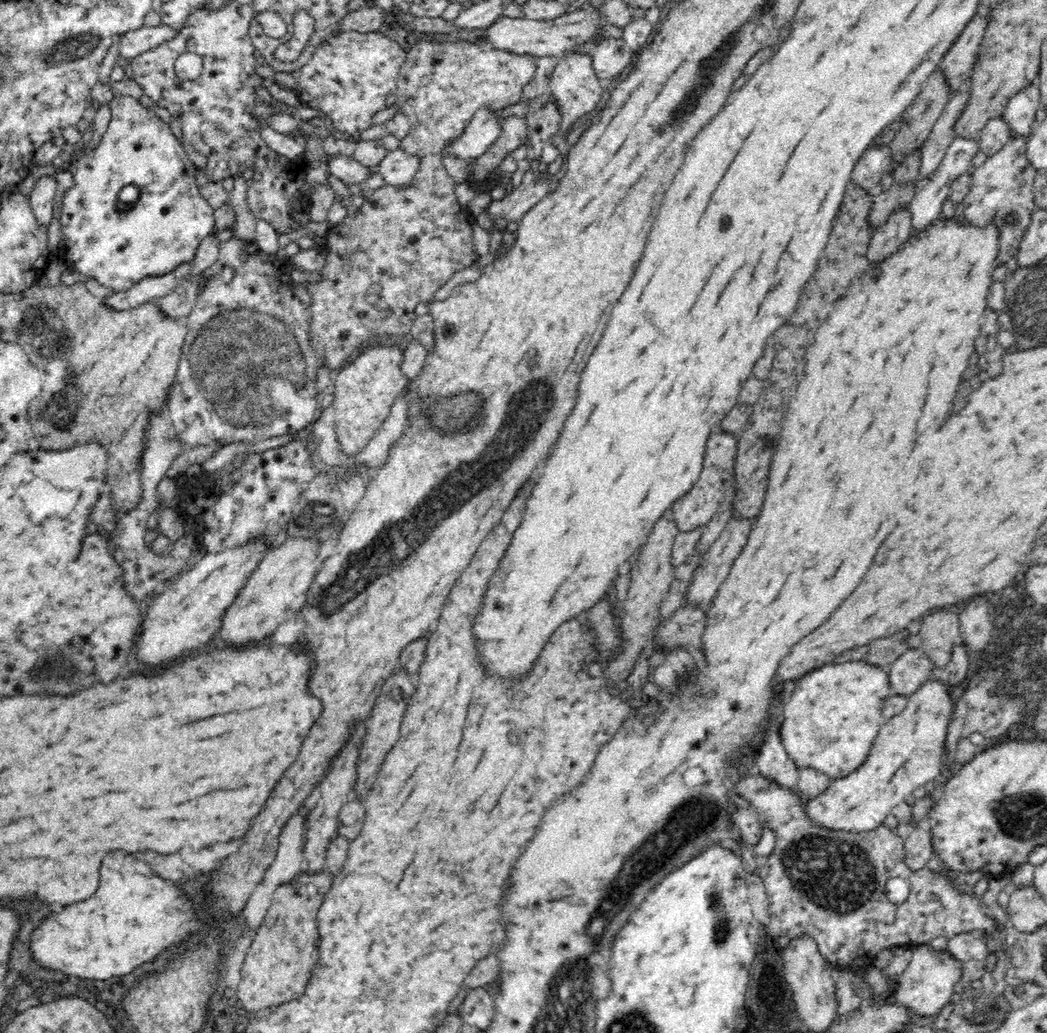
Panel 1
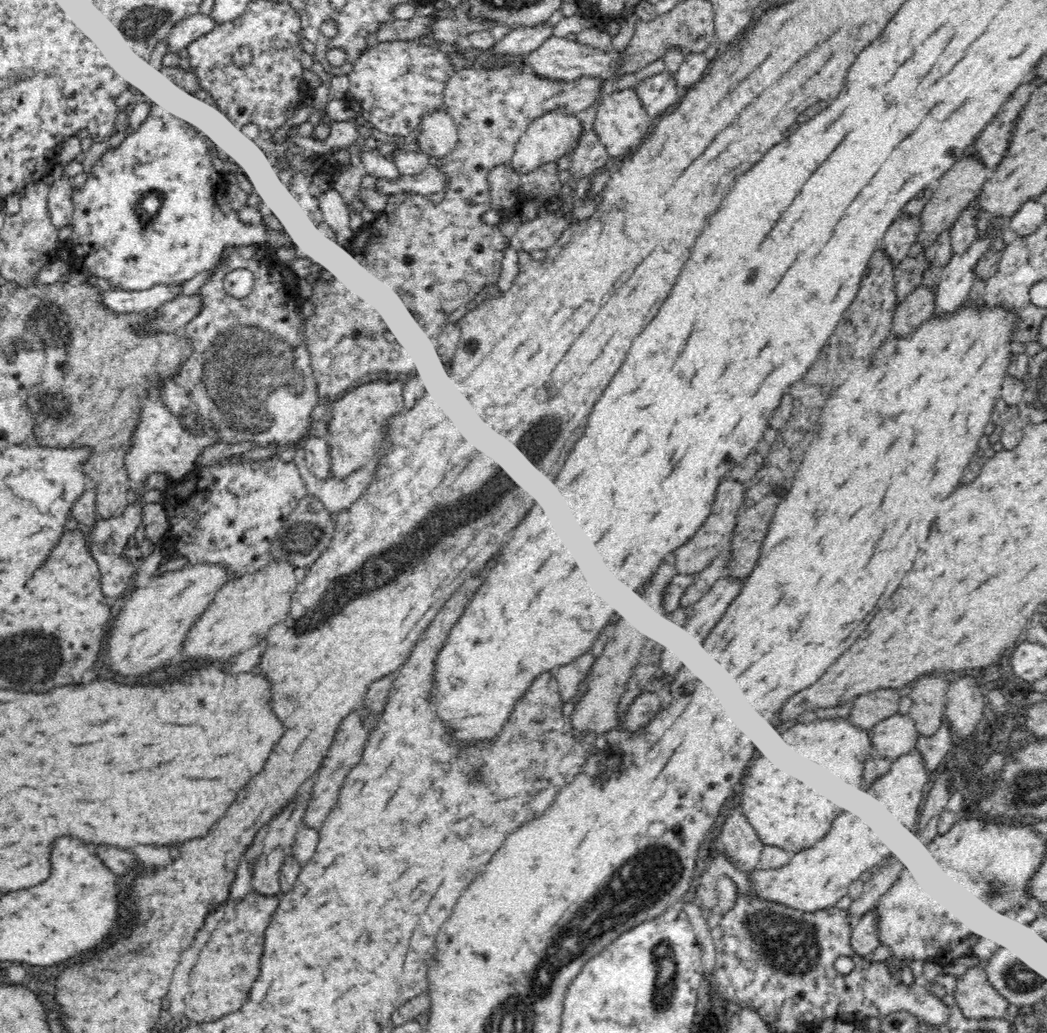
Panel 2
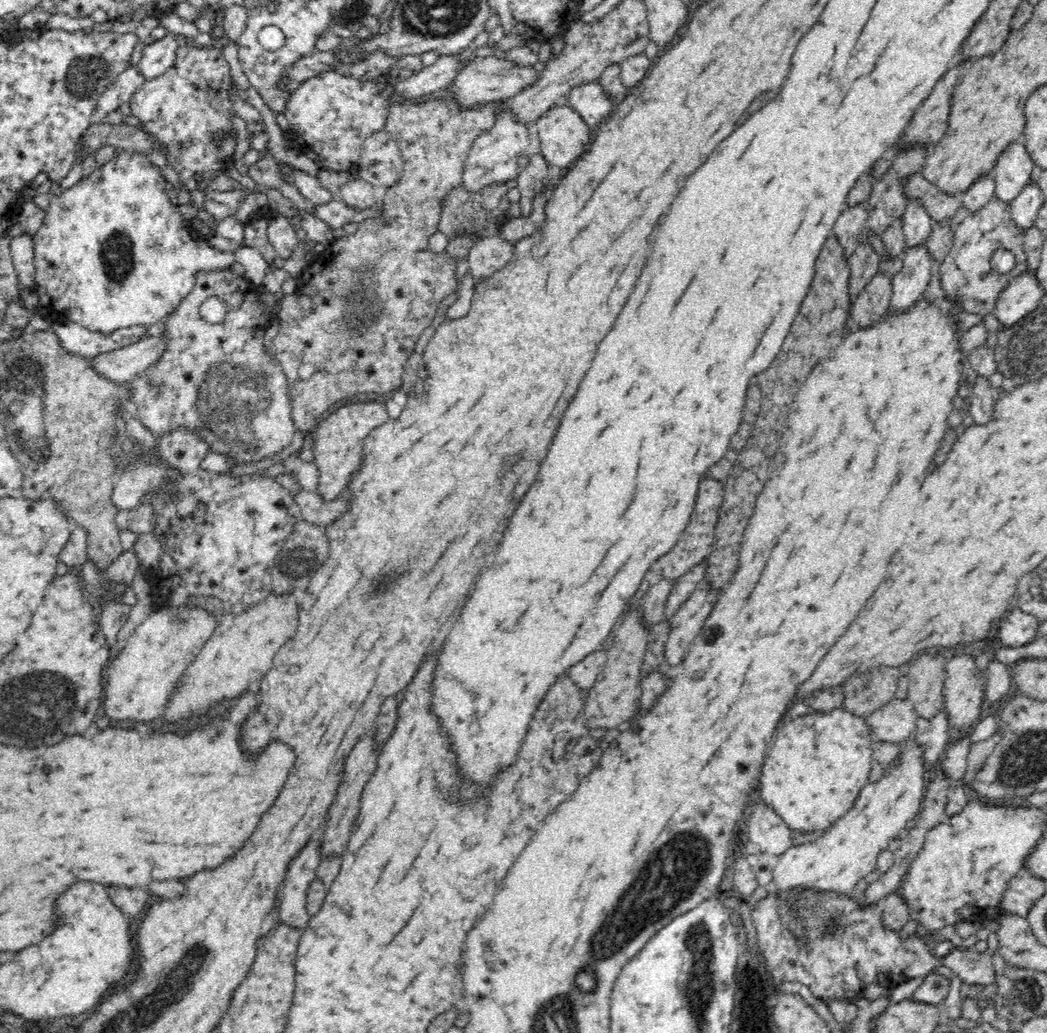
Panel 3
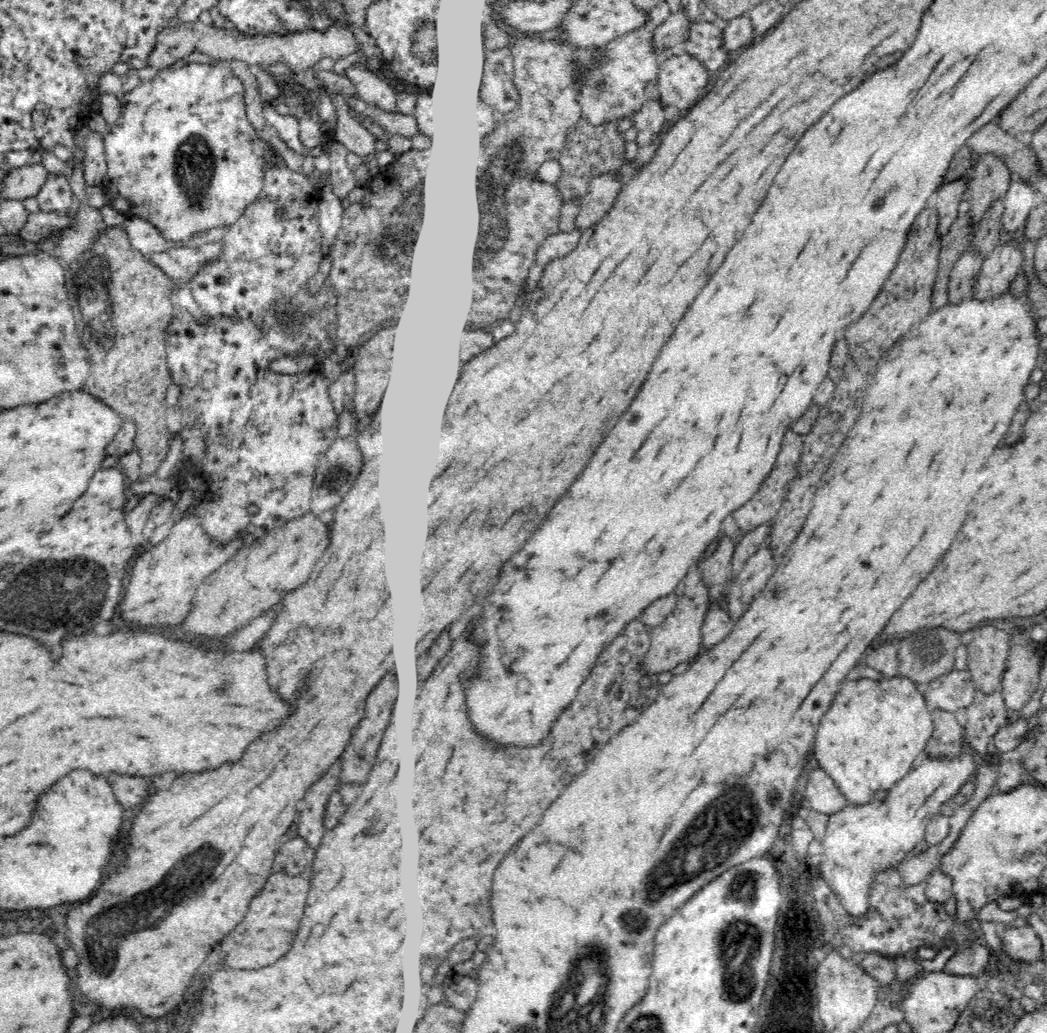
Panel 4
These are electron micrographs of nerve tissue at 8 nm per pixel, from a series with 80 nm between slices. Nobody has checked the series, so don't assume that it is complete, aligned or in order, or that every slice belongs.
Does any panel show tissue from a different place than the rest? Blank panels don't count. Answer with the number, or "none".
none

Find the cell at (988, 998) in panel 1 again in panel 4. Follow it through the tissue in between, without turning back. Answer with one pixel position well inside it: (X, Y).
(982, 1021)

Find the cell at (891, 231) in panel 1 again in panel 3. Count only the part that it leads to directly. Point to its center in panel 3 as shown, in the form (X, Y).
(873, 303)

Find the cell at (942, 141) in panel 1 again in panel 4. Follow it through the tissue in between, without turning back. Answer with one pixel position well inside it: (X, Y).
(1019, 201)

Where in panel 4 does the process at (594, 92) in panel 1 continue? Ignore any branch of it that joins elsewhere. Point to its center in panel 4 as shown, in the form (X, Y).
(682, 81)

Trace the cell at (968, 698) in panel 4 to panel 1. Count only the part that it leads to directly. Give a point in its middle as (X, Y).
(915, 669)

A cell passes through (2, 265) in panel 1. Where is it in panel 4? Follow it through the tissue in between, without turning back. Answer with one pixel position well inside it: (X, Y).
(56, 197)

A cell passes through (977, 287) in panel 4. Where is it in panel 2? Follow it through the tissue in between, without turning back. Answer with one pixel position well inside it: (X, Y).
(956, 279)

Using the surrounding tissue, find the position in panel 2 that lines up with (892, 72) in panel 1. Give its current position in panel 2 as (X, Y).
(937, 138)

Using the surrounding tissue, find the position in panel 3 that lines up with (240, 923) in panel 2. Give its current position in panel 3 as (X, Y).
(275, 949)

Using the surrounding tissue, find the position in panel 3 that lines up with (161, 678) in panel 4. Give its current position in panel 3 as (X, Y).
(141, 782)

